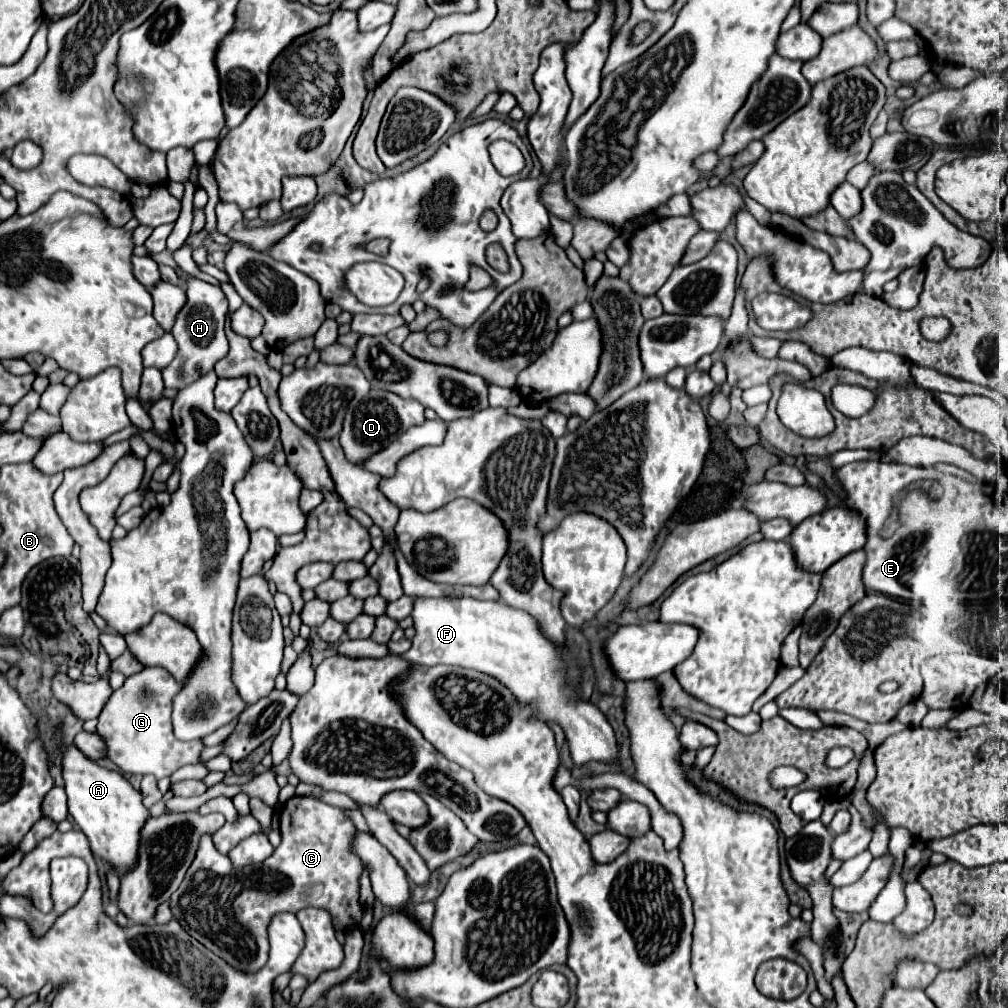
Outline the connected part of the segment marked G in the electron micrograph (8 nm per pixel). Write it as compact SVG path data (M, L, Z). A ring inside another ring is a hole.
M143 668L139 674L129 676L125 684L109 698L97 722L97 734L105 742L107 758L123 772L153 774L157 780L161 780L185 764L199 762L199 754L203 750L201 740L179 742L173 736L171 700L179 688L183 688L183 684L175 682L167 670Z

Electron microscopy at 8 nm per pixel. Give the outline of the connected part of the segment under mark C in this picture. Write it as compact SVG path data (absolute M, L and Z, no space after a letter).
M293 796L283 804L279 824L283 836L281 844L265 862L247 868L233 868L229 858L215 850L211 836L203 834L199 838L195 860L189 866L179 890L175 892L175 898L171 898L173 916L179 920L183 930L239 970L255 972L265 966L269 954L267 928L271 924L271 918L279 912L299 912L307 906L325 908L331 912L335 928L343 926L343 930L351 930L363 914L363 906L359 902L359 874L363 870L363 862L353 850L357 828L343 814L343 810L333 808L311 796Z

